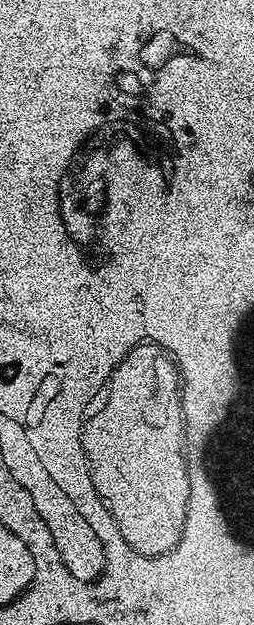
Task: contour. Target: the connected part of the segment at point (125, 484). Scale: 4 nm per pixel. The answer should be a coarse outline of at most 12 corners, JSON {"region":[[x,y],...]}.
{"region":[[138,344],[83,421],[95,493],[137,554],[183,536],[179,369]]}

